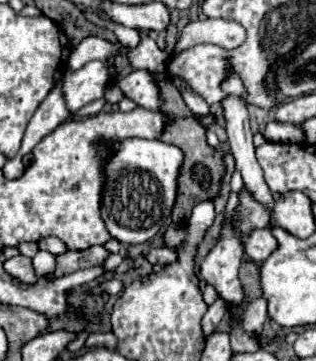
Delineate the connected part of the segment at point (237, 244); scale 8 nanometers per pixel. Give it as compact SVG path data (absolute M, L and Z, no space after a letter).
M243 188L239 192L239 206L235 208L235 214L223 222L221 234L217 244L211 248L211 252L205 256L205 260L201 262L201 276L207 284L215 286L217 294L229 302L231 306L237 306L243 300L243 288L239 282L239 266L241 266L241 258L245 254L245 246L243 246L243 236L249 236L249 232L257 230L257 228L265 228L269 224L269 210L265 208L265 204L253 200L253 196L249 194L247 188Z

